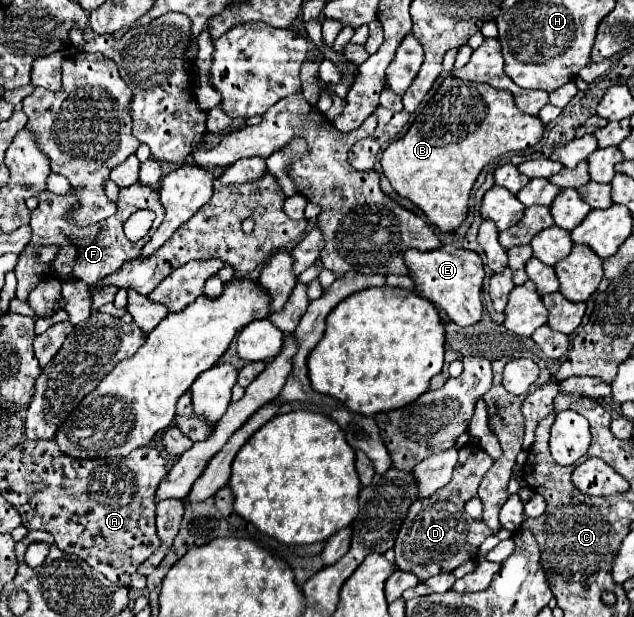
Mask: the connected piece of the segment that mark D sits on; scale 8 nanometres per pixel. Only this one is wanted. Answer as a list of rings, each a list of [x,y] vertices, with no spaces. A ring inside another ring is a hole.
[[[467,445],[459,449],[459,461],[453,471],[453,479],[445,487],[437,489],[437,493],[431,495],[429,499],[415,501],[409,507],[409,513],[399,529],[395,543],[395,563],[401,565],[403,561],[403,567],[407,567],[403,571],[411,571],[419,577],[419,581],[425,581],[443,571],[453,571],[455,567],[459,567],[469,559],[475,559],[479,545],[489,535],[493,535],[493,531],[485,527],[483,521],[469,519],[463,507],[471,497],[477,495],[477,487],[493,463],[495,461],[477,445]],[[457,479],[467,481],[461,483]]]

